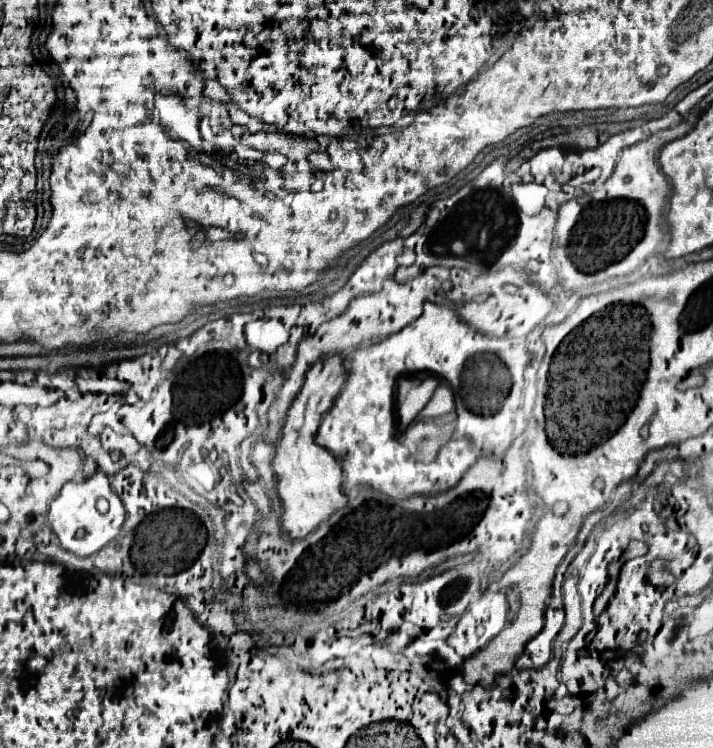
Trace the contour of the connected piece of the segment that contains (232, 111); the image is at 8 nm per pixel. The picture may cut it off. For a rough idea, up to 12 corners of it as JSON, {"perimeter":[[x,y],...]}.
{"perimeter":[[229,101],[226,105],[231,121],[249,125],[249,115]]}

